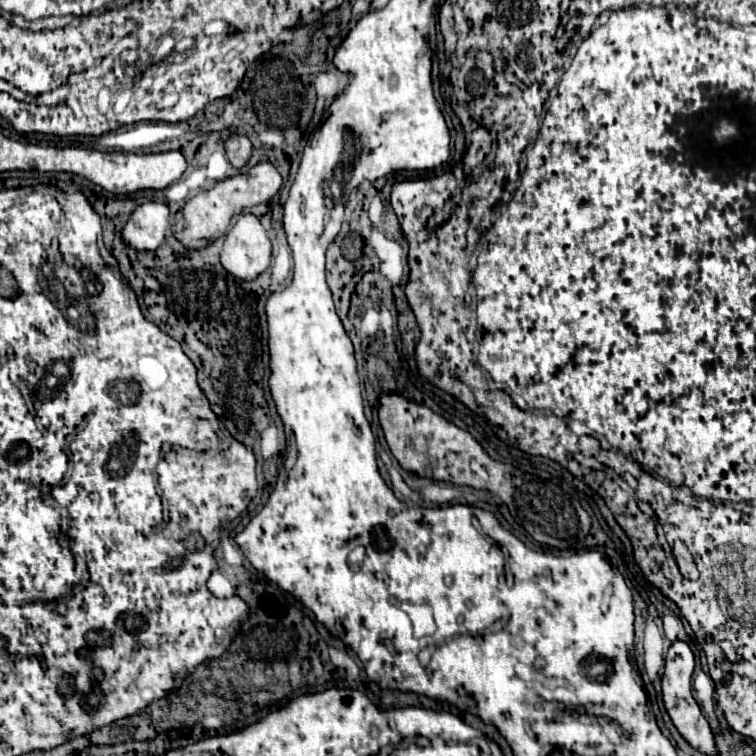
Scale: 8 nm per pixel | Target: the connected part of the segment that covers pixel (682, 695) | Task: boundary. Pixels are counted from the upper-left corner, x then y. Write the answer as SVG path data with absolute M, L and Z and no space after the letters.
M674 641L668 649L666 655L666 669L662 675L662 699L664 699L664 707L672 719L672 723L676 725L676 729L680 731L680 735L696 749L700 749L706 755L716 755L716 747L714 747L714 737L710 731L708 721L704 719L694 695L692 695L692 673L694 673L694 655L692 649L688 647L688 643L684 641Z

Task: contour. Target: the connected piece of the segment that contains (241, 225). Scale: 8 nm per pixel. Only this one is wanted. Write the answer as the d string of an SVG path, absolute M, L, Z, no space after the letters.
M246 213L240 215L236 225L224 239L224 247L220 253L222 267L244 281L256 279L270 265L272 243L260 225L260 221Z

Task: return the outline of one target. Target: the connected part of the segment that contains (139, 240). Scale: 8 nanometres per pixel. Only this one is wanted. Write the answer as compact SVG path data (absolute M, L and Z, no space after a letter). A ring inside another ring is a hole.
M154 201L144 203L136 207L132 215L122 229L122 239L126 245L130 245L136 251L154 251L160 243L164 243L170 219L168 207L164 203L154 203ZM134 223L136 223L136 235L134 235ZM153 241L156 243L154 247Z

